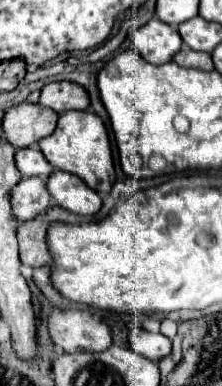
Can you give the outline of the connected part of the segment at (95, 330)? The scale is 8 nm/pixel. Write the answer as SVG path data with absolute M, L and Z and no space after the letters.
M53 309L49 315L49 335L57 345L57 349L65 353L103 351L111 345L109 325L103 321L97 321L89 311L83 311L83 309Z

